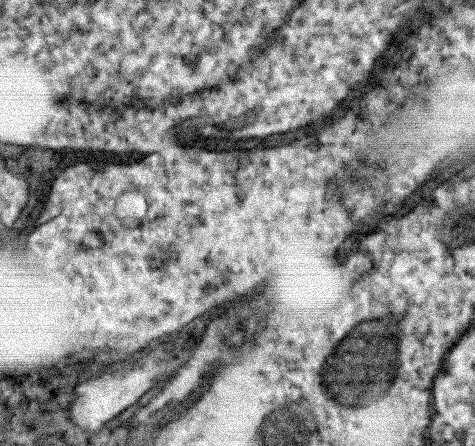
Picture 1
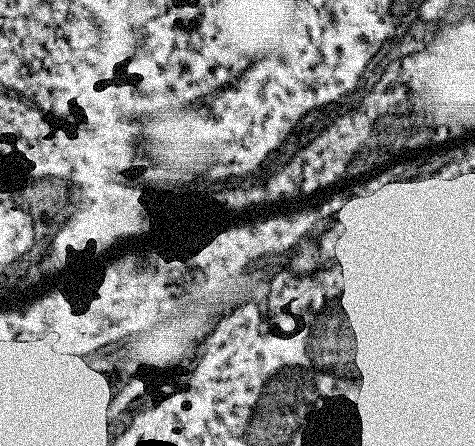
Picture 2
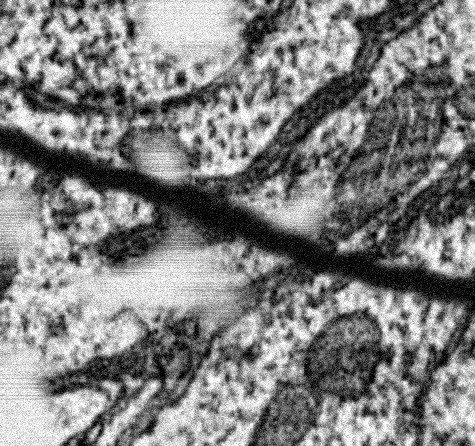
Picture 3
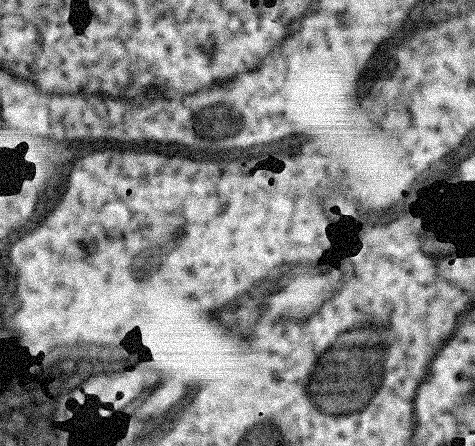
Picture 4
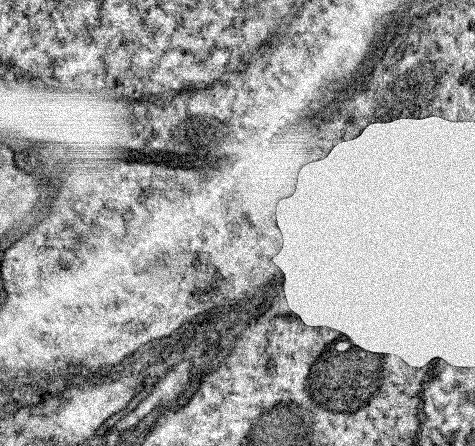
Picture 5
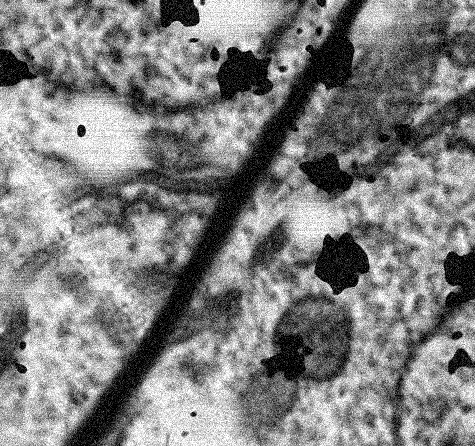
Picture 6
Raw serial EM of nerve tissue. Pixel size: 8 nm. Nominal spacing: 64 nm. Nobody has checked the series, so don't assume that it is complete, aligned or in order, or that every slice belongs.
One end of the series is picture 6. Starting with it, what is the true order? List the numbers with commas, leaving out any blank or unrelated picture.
6, 3, 2, 5, 1, 4

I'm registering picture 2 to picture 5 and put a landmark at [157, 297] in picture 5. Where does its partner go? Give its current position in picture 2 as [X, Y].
[132, 287]

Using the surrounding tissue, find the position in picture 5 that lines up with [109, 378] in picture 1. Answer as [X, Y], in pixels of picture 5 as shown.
[98, 382]

